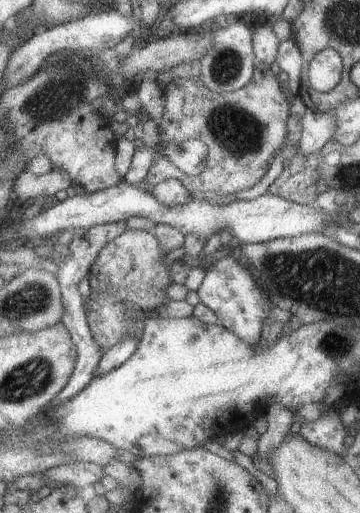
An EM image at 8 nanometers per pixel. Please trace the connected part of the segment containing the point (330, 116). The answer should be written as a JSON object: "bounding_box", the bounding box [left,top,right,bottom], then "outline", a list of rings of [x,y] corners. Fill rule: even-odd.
{"bounding_box":[298,110,337,157],"outline":[[[306,110],[298,151],[306,157],[311,153],[320,152],[325,143],[333,140],[336,127],[337,115],[334,110],[320,113]]]}

